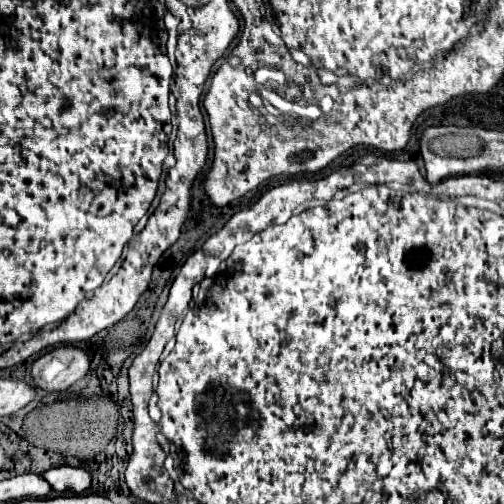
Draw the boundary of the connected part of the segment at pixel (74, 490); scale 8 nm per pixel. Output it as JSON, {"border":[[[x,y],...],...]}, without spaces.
{"border":[[[59,466],[41,474],[57,494],[79,494],[91,486],[91,476],[83,468]]]}

